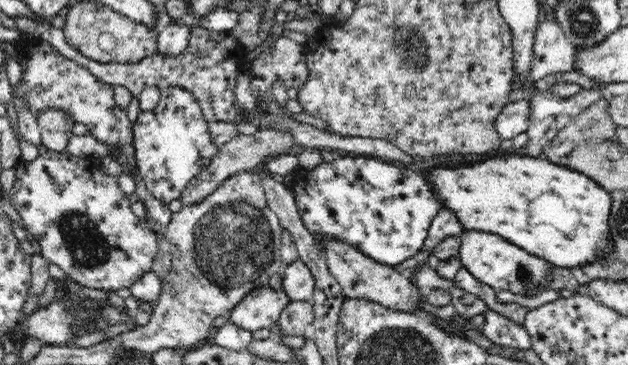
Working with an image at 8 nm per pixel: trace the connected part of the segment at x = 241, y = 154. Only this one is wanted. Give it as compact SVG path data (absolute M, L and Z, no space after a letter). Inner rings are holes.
M263 128L258 129L258 131L251 135L239 133L235 138L218 147L218 152L211 159L211 162L189 182L188 186L185 186L185 190L179 196L182 205L192 205L201 202L230 176L243 171L252 172L255 168L264 165L265 161L269 158L283 155L295 143L293 135L289 131L283 131L283 129L279 131L279 129L275 128Z

